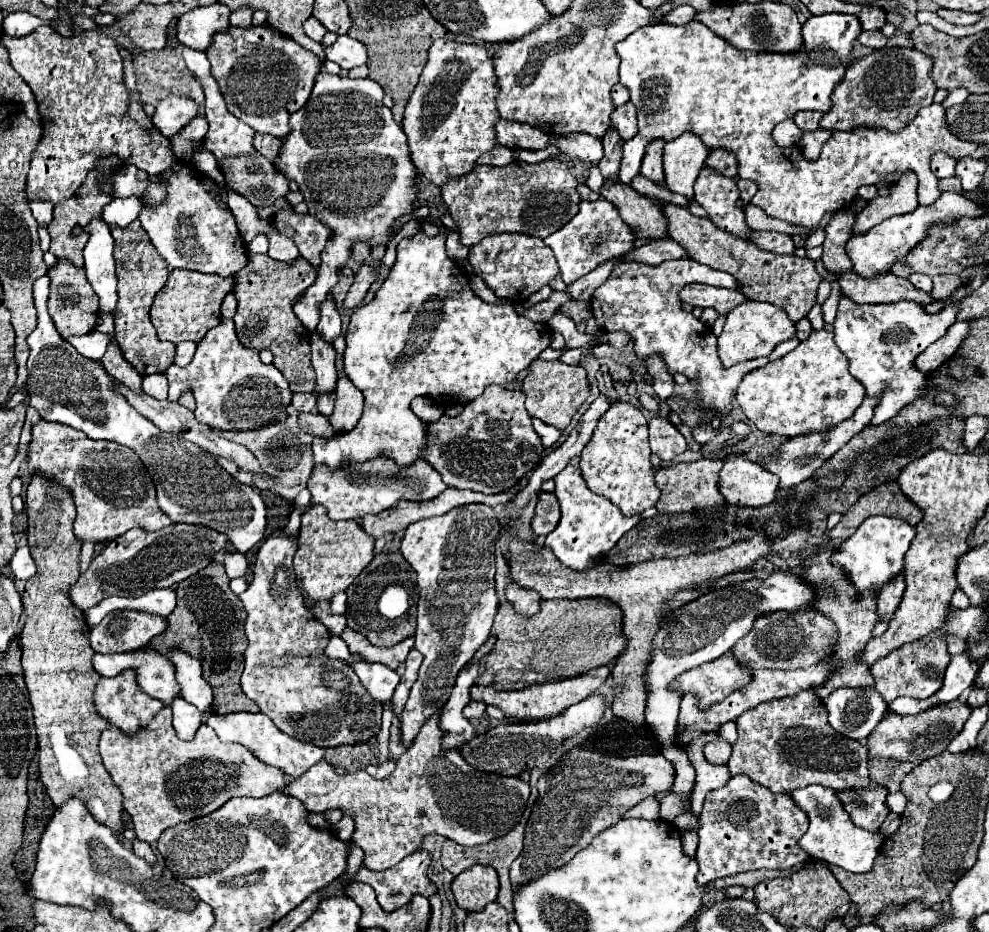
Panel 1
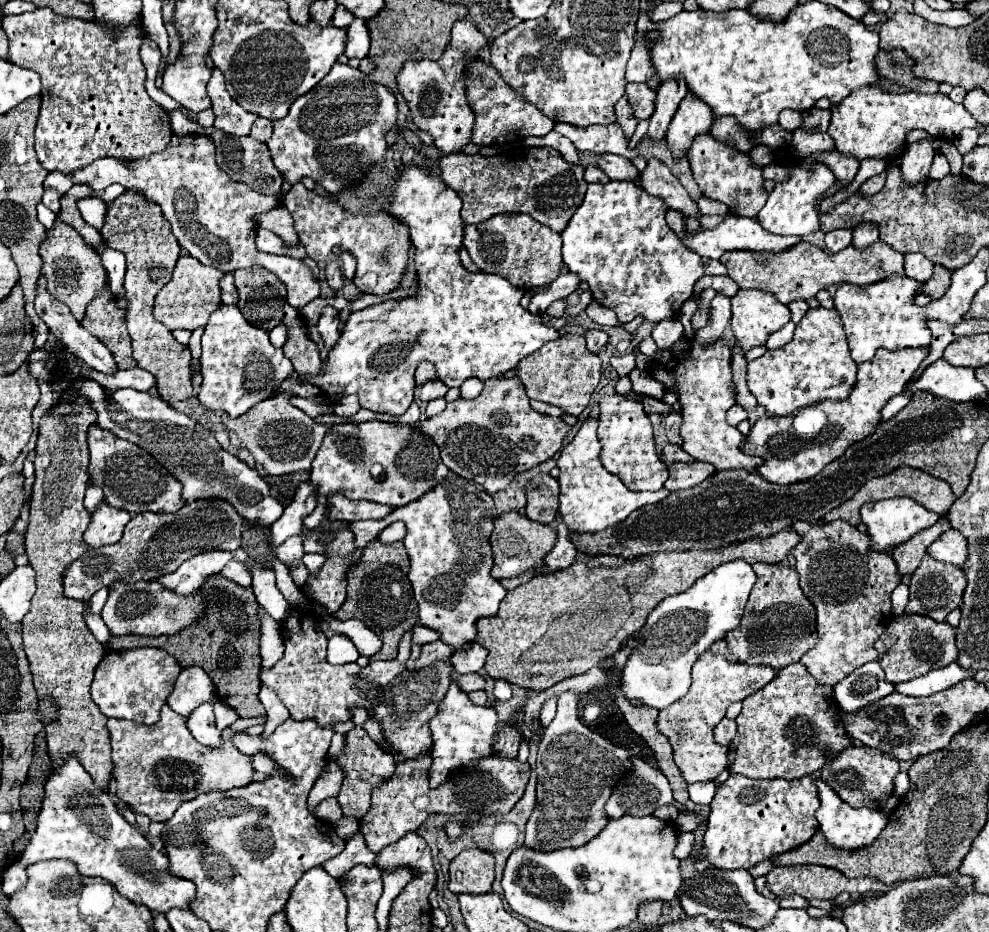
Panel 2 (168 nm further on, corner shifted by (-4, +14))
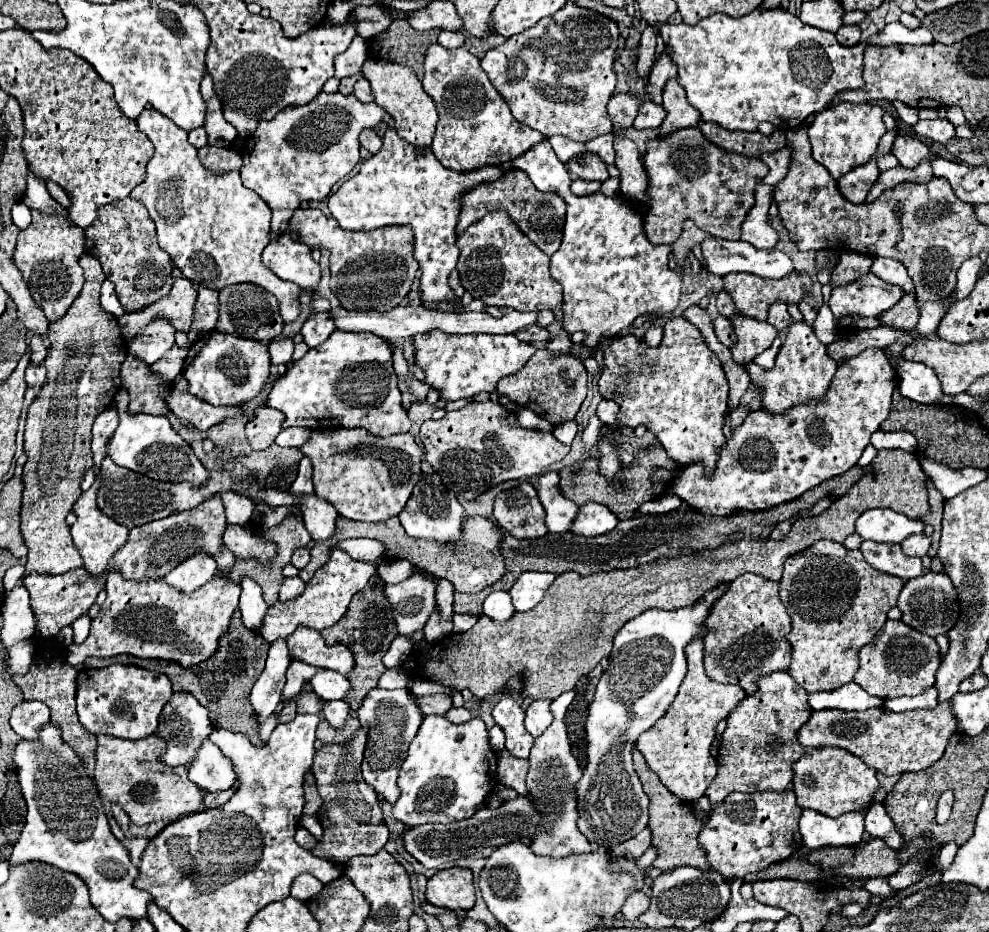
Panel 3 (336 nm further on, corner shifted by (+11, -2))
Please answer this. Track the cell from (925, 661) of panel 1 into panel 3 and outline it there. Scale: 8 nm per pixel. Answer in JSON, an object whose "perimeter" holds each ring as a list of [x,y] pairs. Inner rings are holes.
{"perimeter":[[[887,620],[875,638],[861,648],[859,660],[859,672],[855,674],[853,682],[859,684],[867,694],[877,698],[917,696],[921,690],[935,684],[941,652],[935,638],[929,638],[897,620]]]}

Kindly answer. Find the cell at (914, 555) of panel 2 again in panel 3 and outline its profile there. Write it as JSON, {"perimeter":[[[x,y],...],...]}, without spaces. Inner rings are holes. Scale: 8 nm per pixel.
{"perimeter":[[[915,534],[915,536],[909,536],[901,542],[901,548],[907,556],[925,556],[927,550],[931,546],[931,538],[929,536],[923,536],[923,534]]]}

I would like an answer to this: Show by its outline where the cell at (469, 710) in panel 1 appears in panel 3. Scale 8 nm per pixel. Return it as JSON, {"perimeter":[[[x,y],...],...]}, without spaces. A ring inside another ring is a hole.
{"perimeter":[[[451,708],[451,710],[445,714],[445,718],[447,718],[449,722],[453,722],[453,724],[461,724],[461,722],[471,720],[471,712],[469,712],[467,708]]]}

